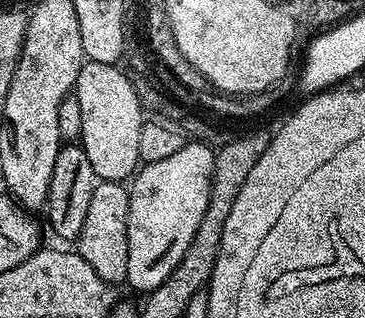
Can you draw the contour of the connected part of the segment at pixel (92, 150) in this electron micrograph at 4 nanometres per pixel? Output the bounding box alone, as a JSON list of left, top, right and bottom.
[72,62,144,181]

